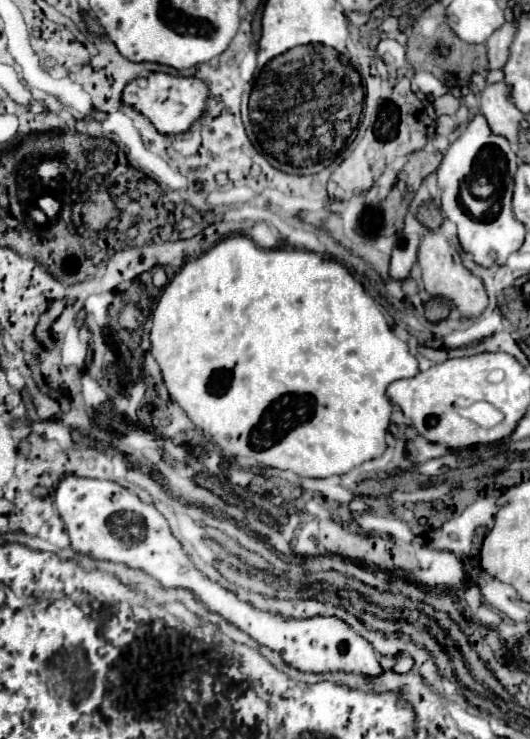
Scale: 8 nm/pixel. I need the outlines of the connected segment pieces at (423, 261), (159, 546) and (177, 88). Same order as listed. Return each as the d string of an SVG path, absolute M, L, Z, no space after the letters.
M429 231L423 237L421 247L419 247L419 265L421 265L421 271L423 271L425 291L429 295L433 295L435 299L449 301L449 305L453 309L457 309L465 319L479 317L485 311L487 293L485 293L485 287L483 287L483 281L463 267L459 253L449 245L449 241L441 233Z
M65 475L55 491L55 507L71 537L71 547L77 553L89 555L97 561L115 561L131 569L139 569L157 579L163 589L191 591L203 605L207 605L211 613L221 615L231 625L251 635L259 645L279 653L287 665L293 665L305 673L347 671L361 673L365 677L383 675L379 659L369 641L357 635L349 625L345 625L345 621L337 617L283 619L243 603L235 593L205 579L185 555L181 543L169 531L165 517L153 505L147 505L137 495L121 489L121 485L113 481Z
M149 73L147 77L137 77L131 83L127 83L121 93L121 99L125 105L145 115L159 133L177 135L177 133L185 133L203 115L207 95L209 95L209 85L199 77Z

